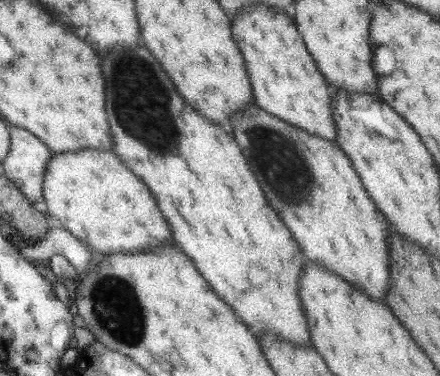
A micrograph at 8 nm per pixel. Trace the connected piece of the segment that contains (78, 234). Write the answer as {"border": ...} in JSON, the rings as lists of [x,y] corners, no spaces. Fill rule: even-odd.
{"border":[[[82,149],[80,151],[68,152],[68,153],[51,153],[48,157],[48,164],[45,166],[42,196],[44,202],[46,202],[46,214],[50,218],[56,218],[62,225],[63,229],[66,229],[73,237],[76,237],[79,241],[82,241],[85,245],[90,247],[94,253],[102,253],[102,255],[108,255],[108,253],[140,253],[146,249],[156,249],[158,245],[173,244],[172,235],[168,226],[168,223],[164,220],[164,217],[160,215],[160,210],[156,205],[156,201],[149,193],[147,185],[144,185],[136,175],[132,175],[124,165],[120,165],[120,159],[116,155],[112,155],[108,150],[102,149]]]}

